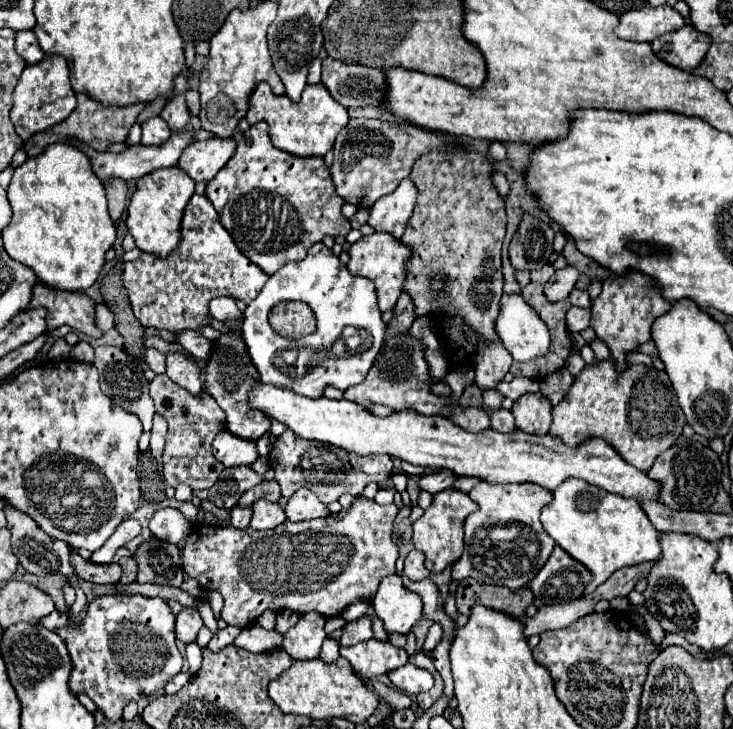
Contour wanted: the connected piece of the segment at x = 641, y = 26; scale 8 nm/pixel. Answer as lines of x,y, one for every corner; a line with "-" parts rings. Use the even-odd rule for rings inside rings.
664,4
658,8
644,6
638,10
624,12
620,16
620,24
616,26
614,34
622,40
634,40
634,42
650,42
666,32
680,30
684,26
684,18
678,10

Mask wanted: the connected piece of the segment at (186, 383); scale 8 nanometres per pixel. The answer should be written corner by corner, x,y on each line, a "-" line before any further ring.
168,352
166,354
166,374
176,384
180,384
188,392
192,392
194,396
198,396
202,392
200,366
196,364
194,356
190,356
190,354
184,354
184,352

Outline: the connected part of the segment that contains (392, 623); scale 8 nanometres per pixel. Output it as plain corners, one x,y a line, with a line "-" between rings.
392,574
392,576
386,576
380,586
378,586
378,592
372,600
372,606
374,606
374,612
376,616
384,622
384,628
386,632
398,632
398,634
406,634
414,622
422,616
422,598
408,590
404,584
402,584
402,578
400,574

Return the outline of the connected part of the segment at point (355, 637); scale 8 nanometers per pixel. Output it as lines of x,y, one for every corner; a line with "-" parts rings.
360,616
354,622
348,622
342,628
342,638
340,638
340,646
352,646
364,640
372,638
372,622
368,616

